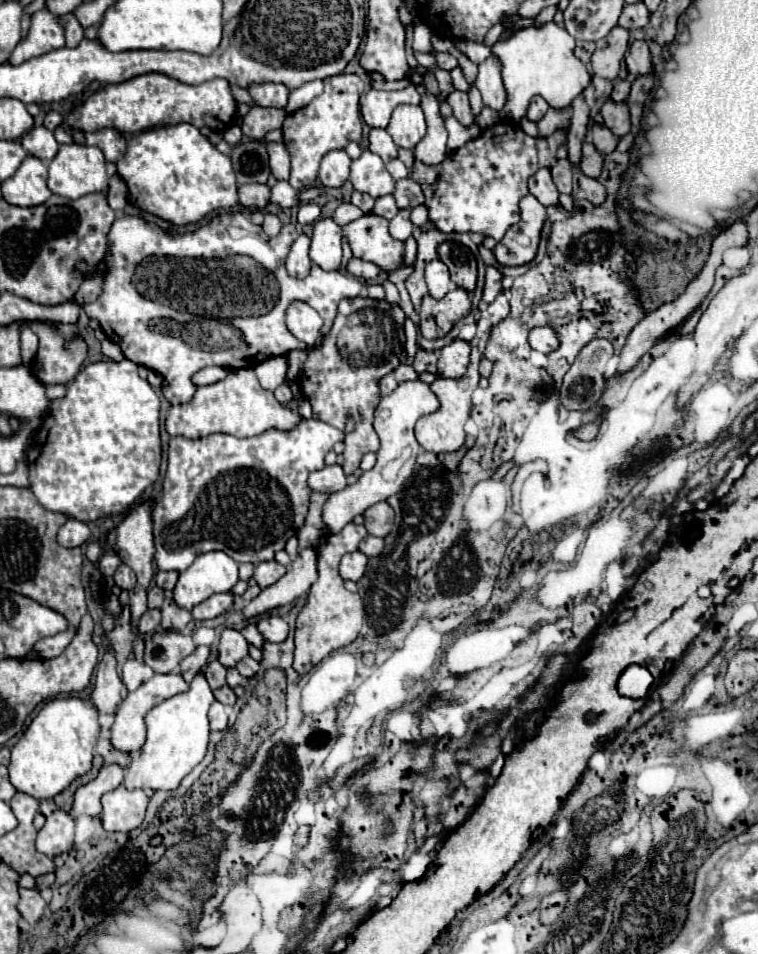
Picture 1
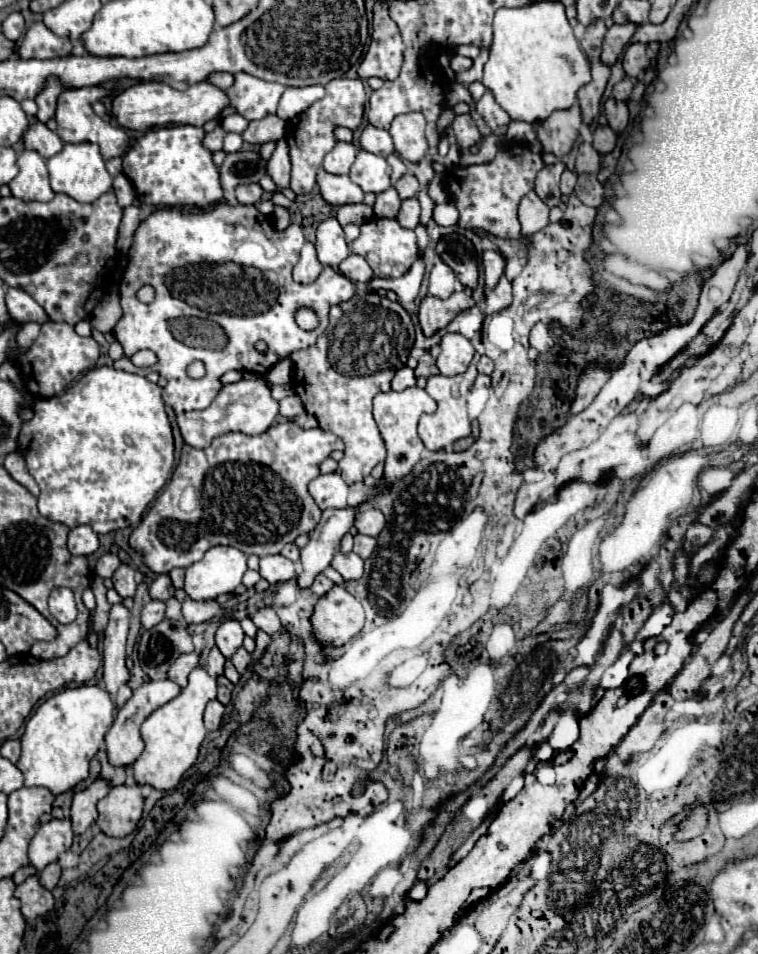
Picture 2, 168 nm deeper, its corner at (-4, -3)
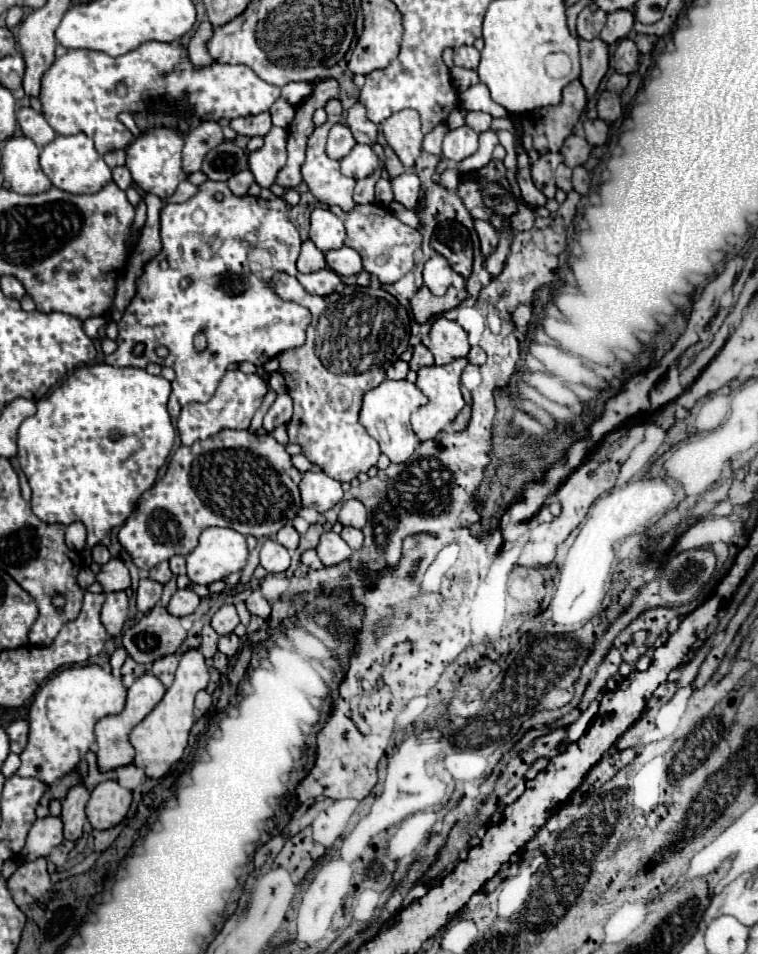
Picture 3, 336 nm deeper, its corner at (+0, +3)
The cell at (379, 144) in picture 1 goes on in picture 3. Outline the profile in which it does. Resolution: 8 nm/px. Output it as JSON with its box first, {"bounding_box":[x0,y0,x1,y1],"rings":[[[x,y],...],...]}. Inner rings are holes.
{"bounding_box":[347,103,379,145],"rings":[[[355,103],[349,109],[347,125],[349,125],[349,129],[351,129],[351,133],[353,133],[357,143],[365,143],[365,145],[375,145],[377,143],[379,127],[367,119],[365,107],[361,103]]]}

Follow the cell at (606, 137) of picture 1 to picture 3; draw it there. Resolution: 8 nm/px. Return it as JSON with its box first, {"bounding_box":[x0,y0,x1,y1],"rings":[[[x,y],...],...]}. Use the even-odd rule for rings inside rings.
{"bounding_box":[585,119,609,145],"rings":[[[601,119],[595,121],[585,121],[585,139],[589,141],[589,145],[605,145],[607,135],[609,135],[609,127],[607,123],[603,123]]]}

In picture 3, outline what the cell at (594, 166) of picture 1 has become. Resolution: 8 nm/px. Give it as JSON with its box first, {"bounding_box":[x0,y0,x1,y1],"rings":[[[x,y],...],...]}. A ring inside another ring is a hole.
{"bounding_box":[561,135,591,167],"rings":[[[569,135],[565,139],[565,145],[561,149],[563,157],[565,157],[565,165],[567,167],[577,167],[577,165],[583,165],[591,153],[591,145],[583,139],[583,137],[577,137],[577,135]]]}

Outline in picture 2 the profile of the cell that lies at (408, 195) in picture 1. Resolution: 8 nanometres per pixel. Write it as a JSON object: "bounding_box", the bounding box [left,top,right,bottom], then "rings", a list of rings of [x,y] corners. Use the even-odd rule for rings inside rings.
{"bounding_box":[395,173,419,199],"rings":[[[405,173],[405,175],[395,183],[395,189],[397,189],[397,193],[399,193],[401,199],[409,199],[409,197],[415,197],[415,195],[417,195],[419,183],[417,183],[415,175]]]}

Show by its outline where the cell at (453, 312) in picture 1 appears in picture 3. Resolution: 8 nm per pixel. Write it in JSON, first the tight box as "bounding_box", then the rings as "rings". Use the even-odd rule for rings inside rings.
{"bounding_box":[411,287,469,323],"rings":[[[421,287],[415,297],[411,299],[411,311],[413,311],[413,319],[417,323],[425,323],[429,321],[431,317],[435,315],[441,315],[453,307],[457,307],[463,299],[467,299],[469,293],[463,289],[463,291],[457,291],[455,287],[451,287],[445,295],[437,297],[433,295],[427,287]]]}

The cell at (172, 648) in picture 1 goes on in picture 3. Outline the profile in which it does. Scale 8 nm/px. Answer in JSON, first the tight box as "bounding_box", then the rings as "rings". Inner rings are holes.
{"bounding_box":[123,605,185,665],"rings":[[[155,605],[123,633],[123,645],[137,663],[147,665],[175,653],[185,637],[181,619],[173,617],[163,605]]]}

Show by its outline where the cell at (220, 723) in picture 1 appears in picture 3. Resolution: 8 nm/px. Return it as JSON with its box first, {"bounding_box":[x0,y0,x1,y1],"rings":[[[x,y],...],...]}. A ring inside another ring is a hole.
{"bounding_box":[195,691,211,715],"rings":[[[199,691],[195,697],[195,709],[199,715],[207,715],[211,709],[211,695],[207,691]]]}

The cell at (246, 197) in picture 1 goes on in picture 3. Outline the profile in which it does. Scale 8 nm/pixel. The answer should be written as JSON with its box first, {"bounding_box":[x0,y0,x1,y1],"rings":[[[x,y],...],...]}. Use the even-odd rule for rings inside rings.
{"bounding_box":[227,171,255,195],"rings":[[[241,171],[241,173],[235,173],[229,181],[227,181],[227,185],[229,185],[229,189],[231,189],[231,193],[233,195],[247,195],[247,191],[249,191],[249,187],[251,187],[251,183],[255,181],[255,177],[253,177],[253,173],[251,171]]]}

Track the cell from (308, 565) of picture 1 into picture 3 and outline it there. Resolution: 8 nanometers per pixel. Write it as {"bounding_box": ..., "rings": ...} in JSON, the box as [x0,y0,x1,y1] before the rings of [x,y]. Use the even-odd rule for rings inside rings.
{"bounding_box":[359,379,427,463],"rings":[[[385,379],[379,387],[367,391],[367,395],[363,397],[359,421],[367,429],[367,433],[379,443],[381,453],[385,453],[391,463],[405,463],[413,455],[415,447],[419,445],[419,439],[411,429],[409,417],[417,407],[425,403],[427,397],[421,393],[421,389],[417,389],[415,383],[391,381],[391,379]]]}

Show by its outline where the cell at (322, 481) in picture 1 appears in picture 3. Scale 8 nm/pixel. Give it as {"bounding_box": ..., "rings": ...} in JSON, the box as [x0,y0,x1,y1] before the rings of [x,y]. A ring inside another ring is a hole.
{"bounding_box":[299,471,343,513],"rings":[[[323,471],[303,473],[303,481],[301,481],[299,489],[301,489],[303,507],[313,507],[319,513],[335,507],[343,499],[341,483],[331,479]]]}

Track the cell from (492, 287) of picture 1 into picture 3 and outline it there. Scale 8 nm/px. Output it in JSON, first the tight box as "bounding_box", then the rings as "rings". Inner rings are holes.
{"bounding_box":[475,221,499,259],"rings":[[[475,221],[475,229],[477,229],[479,241],[481,241],[481,253],[487,259],[489,253],[493,253],[493,249],[497,249],[497,243],[499,243],[497,231],[489,221]]]}

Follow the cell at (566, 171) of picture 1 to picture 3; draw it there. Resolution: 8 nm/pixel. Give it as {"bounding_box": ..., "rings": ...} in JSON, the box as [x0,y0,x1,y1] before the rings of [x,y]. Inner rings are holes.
{"bounding_box":[555,163,573,193],"rings":[[[561,163],[561,165],[557,167],[557,171],[555,171],[555,181],[557,181],[557,187],[563,189],[565,193],[571,191],[571,189],[573,189],[573,187],[571,187],[571,169]]]}

